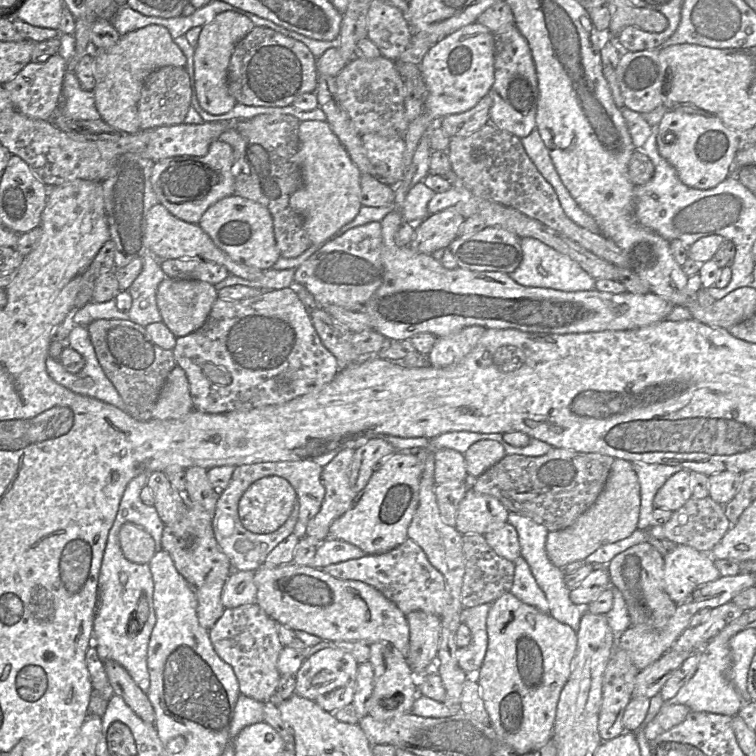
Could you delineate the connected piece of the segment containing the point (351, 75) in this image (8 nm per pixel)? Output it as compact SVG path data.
M384 56L353 59L336 76L336 86L340 103L361 136L375 133L404 139L410 122L405 115L405 82L396 68L396 62Z

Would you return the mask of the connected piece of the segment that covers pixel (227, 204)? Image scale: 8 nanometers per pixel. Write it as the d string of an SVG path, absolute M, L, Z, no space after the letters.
M232 195L209 207L198 224L217 247L239 264L267 270L281 257L275 241L272 215L262 204Z

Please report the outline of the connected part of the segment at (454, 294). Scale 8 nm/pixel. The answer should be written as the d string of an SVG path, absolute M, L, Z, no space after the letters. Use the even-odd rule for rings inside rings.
M425 132L410 167L394 187L394 208L381 222L383 281L363 306L371 318L373 330L392 341L409 340L420 333L431 333L436 338L442 338L473 325L486 329L515 329L528 333L563 335L638 329L665 320L671 313L674 305L651 292L634 294L626 291L614 294L596 289L567 292L527 287L502 272L478 272L460 267L447 269L431 255L400 244L397 232L403 222L404 201L409 191L430 174L431 153Z

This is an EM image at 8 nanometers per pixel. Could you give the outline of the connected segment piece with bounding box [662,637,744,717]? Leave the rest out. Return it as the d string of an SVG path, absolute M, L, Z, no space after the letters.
M711 639L700 649L700 659L696 672L691 679L680 688L677 694L665 701L662 708L682 704L690 711L708 712L733 717L738 714L744 702L727 678L727 672L731 664L728 641L724 639Z

